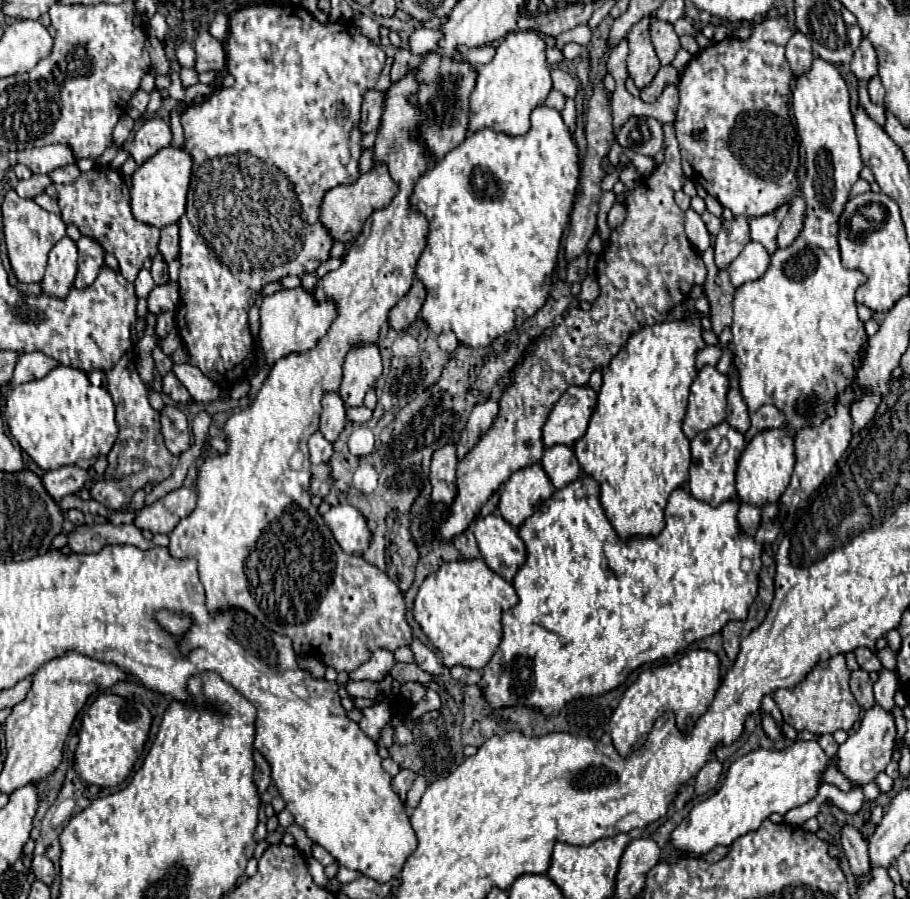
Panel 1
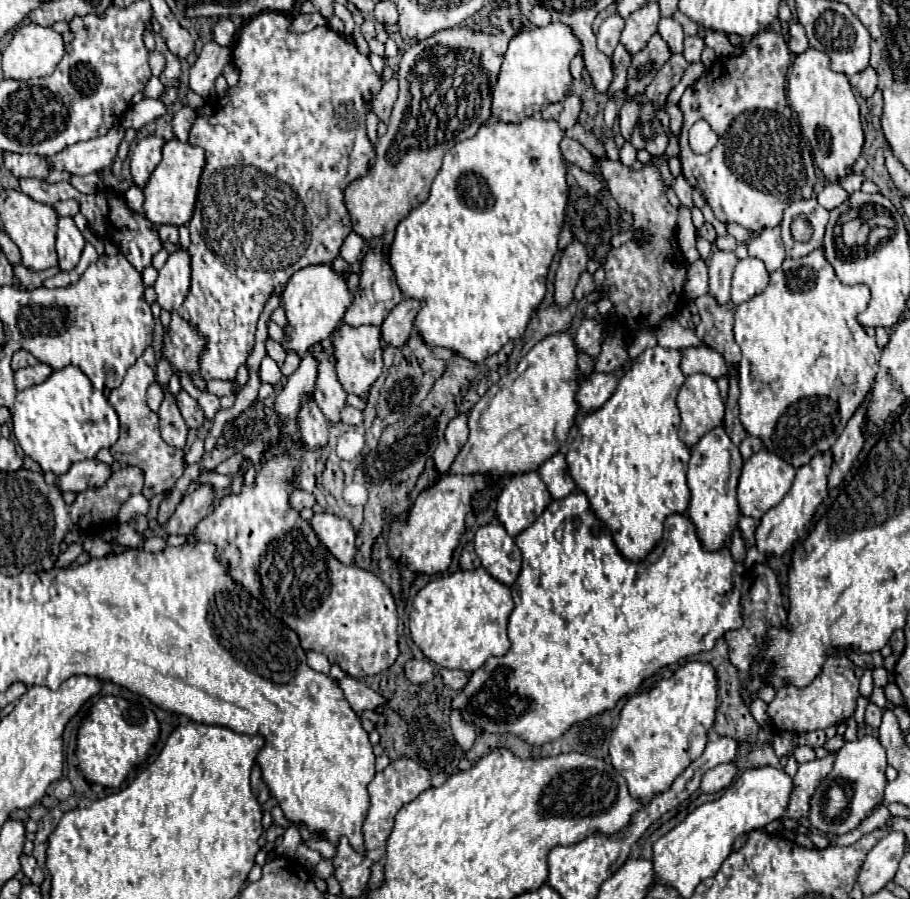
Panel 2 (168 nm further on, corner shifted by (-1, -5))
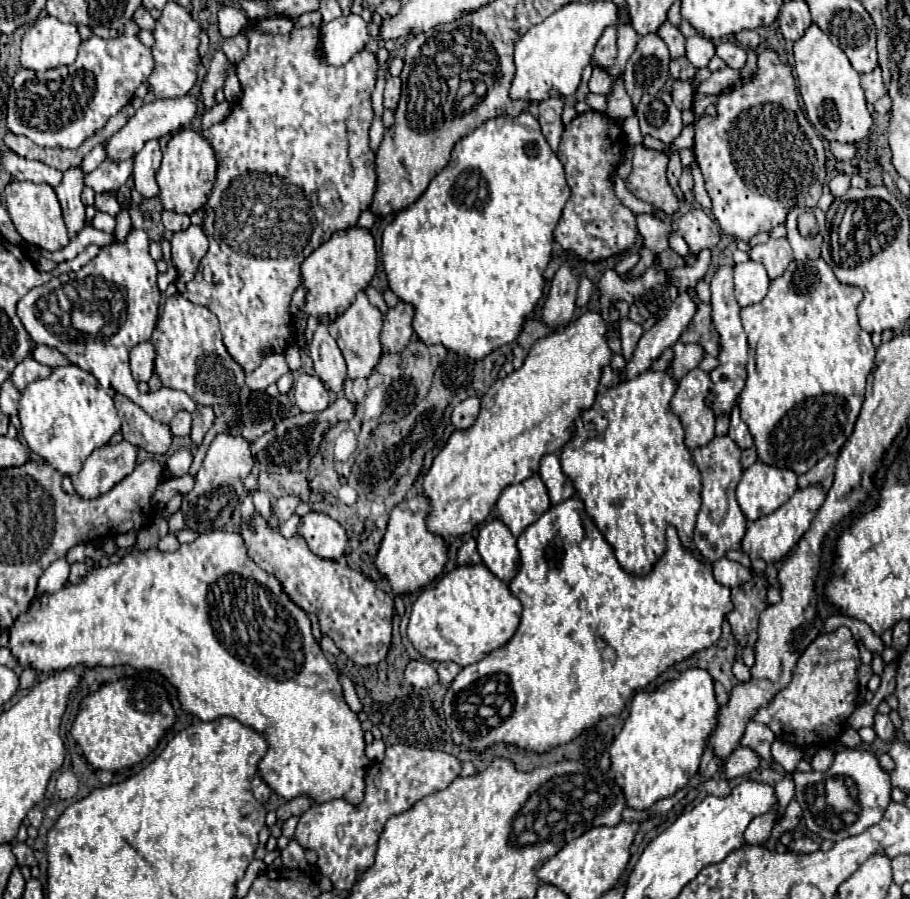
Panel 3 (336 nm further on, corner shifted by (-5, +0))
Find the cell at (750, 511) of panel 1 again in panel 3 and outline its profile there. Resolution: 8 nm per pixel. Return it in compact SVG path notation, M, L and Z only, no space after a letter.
M723 557L713 563L713 577L725 587L739 587L751 579L751 571L745 569L741 563Z

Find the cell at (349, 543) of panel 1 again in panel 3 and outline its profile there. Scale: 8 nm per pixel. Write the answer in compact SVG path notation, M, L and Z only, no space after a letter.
M307 513L301 517L301 523L297 525L297 533L307 541L309 549L331 561L339 561L345 555L347 547L347 533L345 529L323 513Z

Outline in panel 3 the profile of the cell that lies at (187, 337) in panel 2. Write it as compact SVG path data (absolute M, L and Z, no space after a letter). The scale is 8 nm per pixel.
M171 295L165 301L163 313L155 323L151 345L155 347L155 375L163 387L185 391L197 405L225 407L241 399L245 389L245 371L235 363L223 345L219 319L203 305L195 305L181 297Z

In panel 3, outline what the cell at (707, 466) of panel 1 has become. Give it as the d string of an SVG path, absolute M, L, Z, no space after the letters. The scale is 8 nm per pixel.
M715 437L711 445L705 445L693 451L693 459L703 477L703 491L701 491L703 503L697 513L693 543L695 543L695 549L711 563L725 557L727 551L739 549L739 543L745 535L747 521L735 499L735 489L741 479L739 457L741 457L741 449L729 437Z

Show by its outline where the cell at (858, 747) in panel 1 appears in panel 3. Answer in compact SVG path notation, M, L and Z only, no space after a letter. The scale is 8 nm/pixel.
M845 749L837 753L835 763L825 773L793 771L791 777L807 829L829 841L859 835L867 827L879 823L891 801L889 775L879 767L879 759L867 749Z

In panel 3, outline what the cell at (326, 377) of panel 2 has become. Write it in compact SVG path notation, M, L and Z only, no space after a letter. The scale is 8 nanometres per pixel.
M321 323L313 335L313 341L309 345L309 355L315 363L317 377L333 391L343 389L343 381L347 379L345 359L337 347L337 341L329 335L327 325Z

